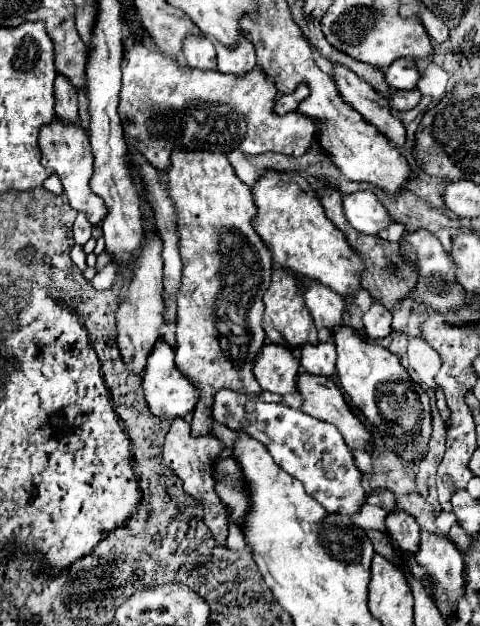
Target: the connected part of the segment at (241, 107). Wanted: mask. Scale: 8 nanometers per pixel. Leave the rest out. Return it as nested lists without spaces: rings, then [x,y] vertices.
[[[129,36],[131,38],[131,48],[125,46],[125,52],[123,52],[123,62],[121,62],[121,72],[123,72],[123,88],[121,88],[121,94],[119,94],[119,118],[121,118],[121,124],[123,124],[123,132],[125,132],[125,140],[129,146],[137,148],[147,160],[149,164],[153,164],[157,170],[161,172],[167,172],[167,166],[171,166],[169,162],[169,156],[173,150],[209,150],[209,152],[221,152],[221,154],[229,154],[231,150],[235,148],[241,148],[245,154],[263,154],[263,152],[281,152],[281,154],[289,154],[289,156],[301,156],[313,142],[315,138],[315,130],[317,130],[317,124],[311,120],[311,118],[305,118],[303,114],[297,114],[297,112],[291,112],[291,114],[285,114],[285,116],[275,116],[273,114],[273,104],[275,104],[275,84],[271,80],[267,80],[267,76],[263,76],[261,72],[257,70],[251,70],[249,74],[245,76],[231,76],[231,74],[221,74],[217,70],[195,70],[195,68],[187,68],[187,66],[181,66],[175,58],[167,58],[165,54],[159,54],[159,52],[153,52],[149,50],[145,44],[141,44],[135,36]]]

